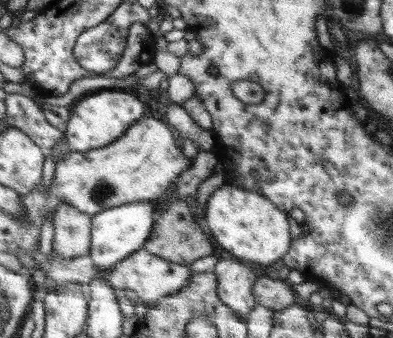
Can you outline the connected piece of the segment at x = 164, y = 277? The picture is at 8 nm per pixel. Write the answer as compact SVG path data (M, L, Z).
M144 247L134 254L128 255L120 263L116 263L106 274L105 280L115 290L132 289L139 296L139 301L147 306L155 307L155 304L169 294L178 292L184 288L193 274L188 264L174 264L161 256L150 254Z

